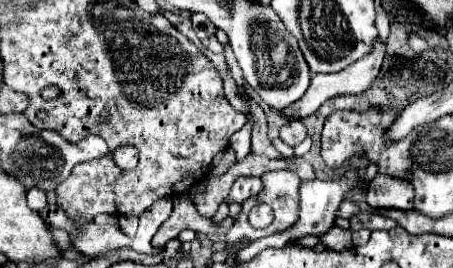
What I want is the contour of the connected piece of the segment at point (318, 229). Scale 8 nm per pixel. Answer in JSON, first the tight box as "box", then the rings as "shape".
{"box":[287,168,359,238],"shape":[[[355,168],[343,174],[339,180],[301,180],[299,186],[299,220],[287,230],[289,238],[319,236],[327,232],[335,222],[335,212],[345,194],[359,186],[359,174]]]}

